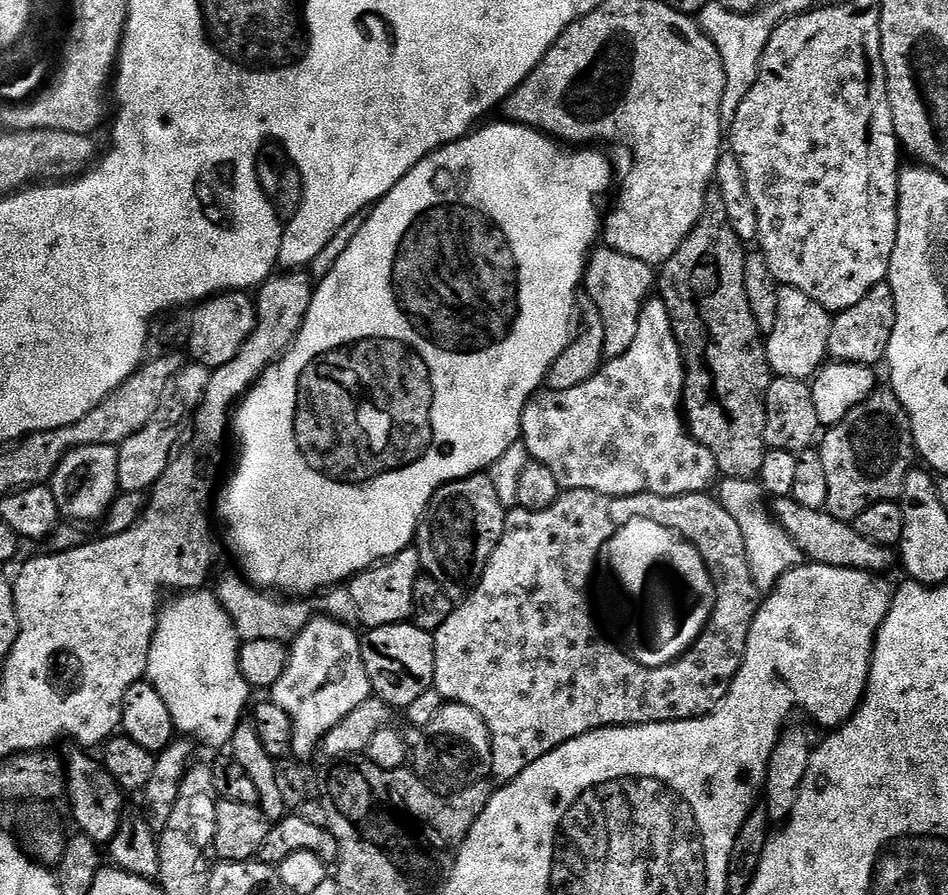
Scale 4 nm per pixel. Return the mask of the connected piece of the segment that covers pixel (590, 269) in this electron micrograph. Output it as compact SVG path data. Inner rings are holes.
M600 246L588 257L588 266L584 269L583 291L588 291L592 304L596 307L598 323L606 330L604 355L608 360L618 358L630 350L634 334L638 334L638 318L644 309L644 303L653 295L658 276L653 265L638 262L630 254L618 254L618 250Z

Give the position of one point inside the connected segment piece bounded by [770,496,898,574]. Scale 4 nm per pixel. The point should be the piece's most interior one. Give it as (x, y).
(822, 539)

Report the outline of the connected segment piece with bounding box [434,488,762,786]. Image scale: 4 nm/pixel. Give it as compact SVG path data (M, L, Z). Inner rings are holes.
M570 488L561 491L560 496L546 510L531 512L522 507L511 509L504 517L504 533L494 546L494 554L490 554L490 562L484 567L483 578L476 583L475 588L459 601L453 607L450 618L438 626L434 634L434 686L438 694L445 700L462 706L470 706L474 714L486 722L490 742L492 743L492 771L491 779L497 785L503 786L509 784L526 766L534 766L538 758L550 754L558 746L570 742L587 732L593 732L599 728L614 728L617 726L631 726L634 724L661 724L671 720L696 720L700 716L708 716L726 698L726 694L732 685L732 679L738 674L738 670L744 661L746 654L746 642L750 638L750 626L756 617L756 611L759 610L762 603L762 593L756 588L754 578L750 574L750 565L747 562L746 542L743 541L742 531L734 522L734 518L726 512L720 504L720 501L708 494L697 494L695 496L603 496L594 490L578 490ZM632 516L650 516L662 524L680 524L680 530L692 538L692 544L696 542L704 556L710 560L710 570L714 574L716 586L720 586L720 604L714 616L714 622L710 630L706 632L704 638L698 638L698 634L678 652L672 656L672 666L667 671L647 672L642 668L637 668L636 664L627 662L626 658L617 655L612 649L607 649L607 645L596 640L595 633L592 629L592 616L588 616L588 600L584 600L584 592L590 591L594 585L594 577L597 575L594 557L598 552L609 548L609 537L616 534L616 528L620 524L628 523Z

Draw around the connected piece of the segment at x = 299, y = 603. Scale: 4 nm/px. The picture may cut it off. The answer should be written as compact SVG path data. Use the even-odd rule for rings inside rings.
M235 575L226 577L220 588L215 589L215 593L222 602L226 614L234 622L234 630L239 634L241 641L266 638L291 642L298 634L302 634L302 630L306 630L306 626L310 626L312 620L321 618L336 620L339 624L349 626L360 624L358 606L354 603L353 596L348 593L347 587L337 586L311 598L292 598L284 602L288 604L279 604L276 601L279 599L275 595L253 588L243 575Z

